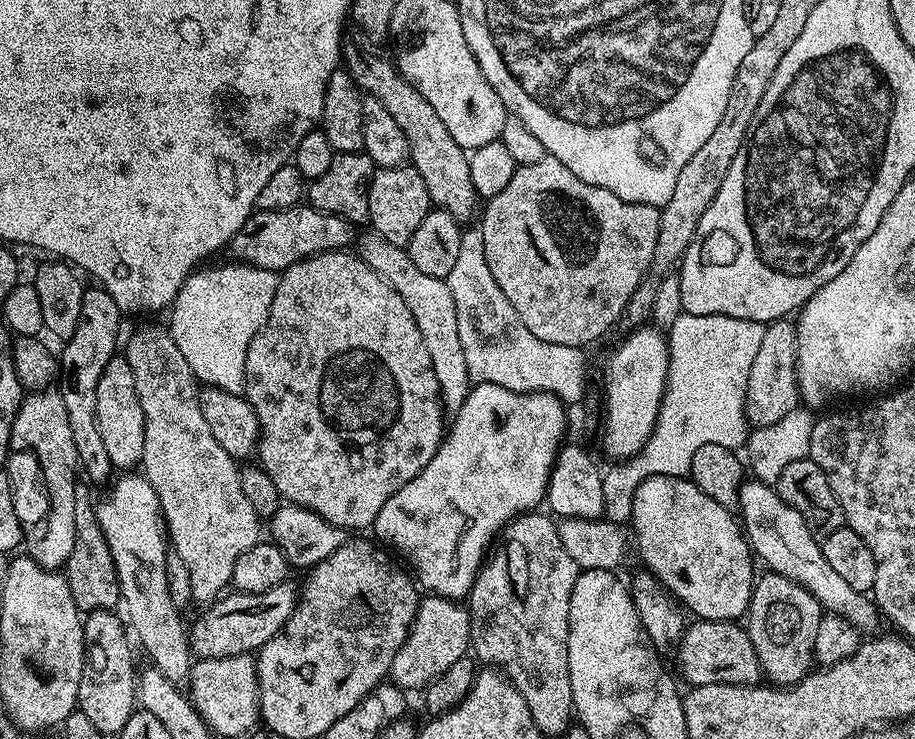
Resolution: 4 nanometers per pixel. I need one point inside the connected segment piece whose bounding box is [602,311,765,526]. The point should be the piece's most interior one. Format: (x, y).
(709, 357)

